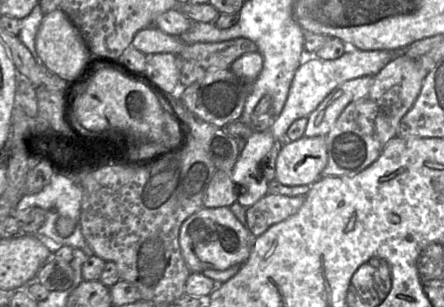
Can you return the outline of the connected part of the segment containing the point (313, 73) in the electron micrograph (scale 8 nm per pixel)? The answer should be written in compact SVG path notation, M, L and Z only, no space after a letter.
M348 47L341 57L333 60L324 60L313 55L307 55L294 75L281 113L269 129L275 140L281 142L282 145L288 143L290 140L287 139L286 132L295 120L309 116L324 98L343 82L360 76L376 75L394 58L395 53L398 52L359 50Z

